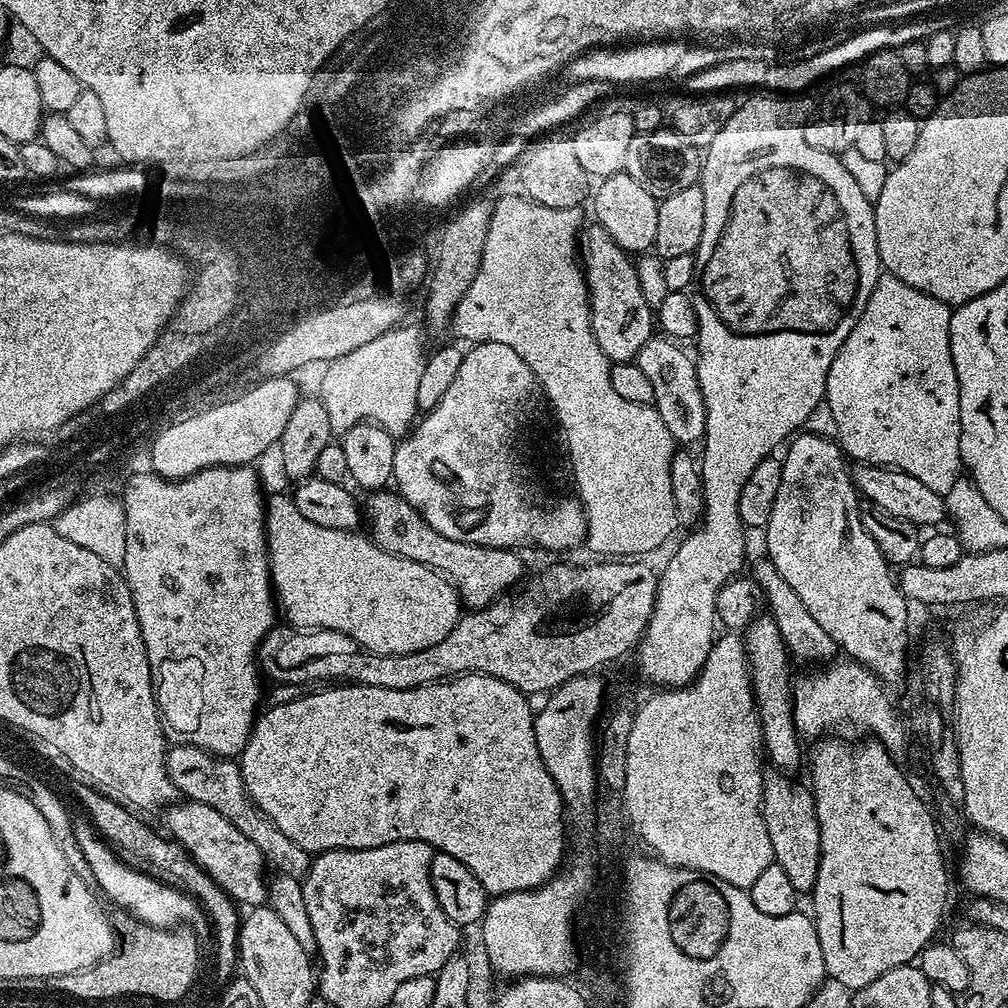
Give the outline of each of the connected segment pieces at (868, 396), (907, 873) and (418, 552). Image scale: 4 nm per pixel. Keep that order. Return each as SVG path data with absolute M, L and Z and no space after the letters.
M881 274L870 298L866 302L866 310L862 310L860 320L850 330L846 342L836 351L834 362L830 362L830 370L826 378L826 390L824 400L834 416L837 427L835 439L838 441L845 457L849 461L861 464L875 464L882 468L892 468L904 471L906 474L918 478L923 485L930 489L945 494L948 493L954 482L962 477L962 465L960 463L960 387L958 386L958 374L954 370L954 362L950 354L950 318L953 309L944 304L938 298L918 290L914 286L906 286L902 278Z
M824 738L812 752L812 784L810 791L816 803L818 814L818 830L820 831L820 865L818 876L812 887L811 915L816 921L818 942L822 946L824 971L829 977L839 980L843 985L853 990L874 982L886 970L894 970L903 964L911 964L916 955L928 944L933 943L936 931L940 928L940 919L944 916L944 907L948 904L948 868L944 865L944 856L940 853L941 833L938 831L938 820L930 809L924 805L924 800L916 796L908 776L896 765L897 757L888 751L885 744L875 738L864 738L861 744L851 744L848 738Z
M376 490L369 496L372 497L368 501L363 501L362 512L366 517L366 528L368 524L369 530L367 531L370 533L372 543L377 544L384 552L413 560L440 573L456 589L465 609L475 610L488 607L489 604L499 601L503 597L500 595L511 584L516 584L523 578L524 560L520 557L519 551L511 548L487 548L446 538L446 534L438 534L438 530L434 530L434 526L430 526L430 522L426 522L426 518L422 518L422 514L418 514L418 510L414 510L414 506L410 506L410 502L406 502L403 496L395 490Z

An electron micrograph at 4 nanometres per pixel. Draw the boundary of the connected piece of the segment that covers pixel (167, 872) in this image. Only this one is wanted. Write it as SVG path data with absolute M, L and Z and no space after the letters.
M80 782L76 788L76 796L80 799L80 804L85 808L87 819L91 821L93 827L99 832L99 835L107 841L109 847L115 851L121 860L127 863L130 867L136 868L140 872L144 872L148 876L152 876L156 880L160 880L164 884L172 885L179 888L181 892L185 892L192 896L197 901L200 907L207 915L210 921L210 927L216 931L216 968L222 975L231 977L233 975L232 967L235 969L238 964L238 941L240 938L240 925L242 919L237 911L237 903L232 897L227 896L224 891L214 882L214 878L210 878L210 874L204 872L203 866L197 864L188 851L177 844L174 840L165 836L159 836L150 825L147 824L147 819L141 818L133 809L125 808L123 804L114 802L110 798L106 798L97 789L93 788L87 782Z

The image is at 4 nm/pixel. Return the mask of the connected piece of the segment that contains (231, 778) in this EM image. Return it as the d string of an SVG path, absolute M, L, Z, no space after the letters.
M176 744L168 748L166 758L166 770L170 774L170 780L174 782L181 797L193 800L199 804L210 806L210 810L218 810L222 818L234 822L258 850L262 850L267 867L282 875L289 875L299 881L303 881L305 874L310 870L314 859L313 853L302 850L298 842L286 838L282 830L256 803L248 797L248 791L244 785L244 779L240 773L240 765L235 759L216 756L201 748L195 748L192 744Z

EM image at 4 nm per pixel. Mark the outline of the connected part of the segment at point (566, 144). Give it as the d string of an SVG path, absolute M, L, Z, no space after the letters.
M556 135L535 139L524 147L515 167L523 188L521 191L536 204L550 206L551 209L579 207L589 199L602 178L586 172L580 165L574 155L571 135L554 136Z

